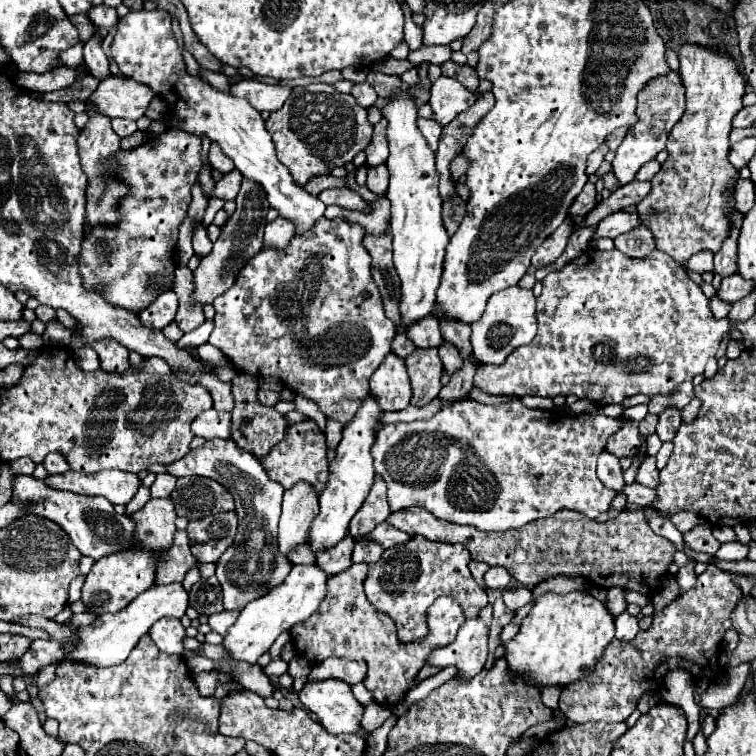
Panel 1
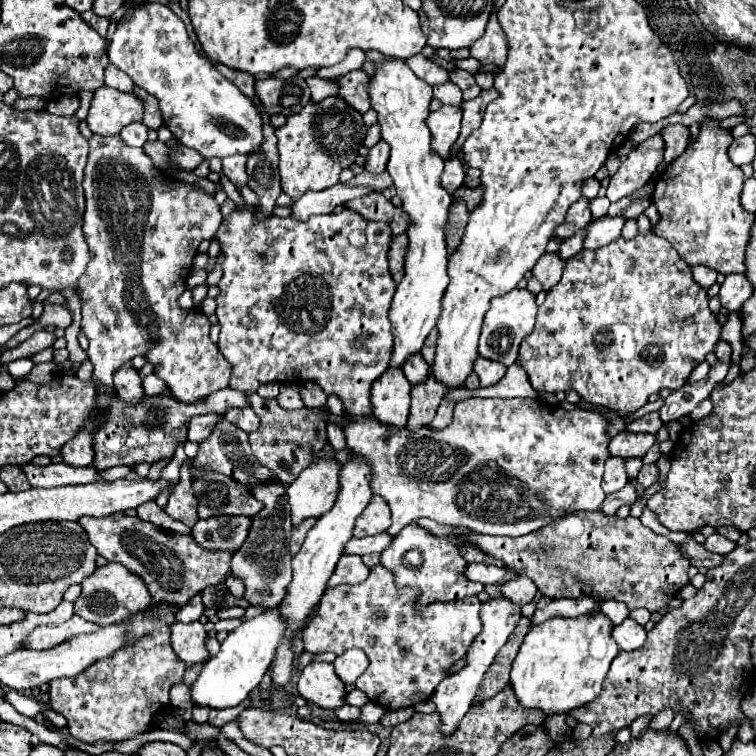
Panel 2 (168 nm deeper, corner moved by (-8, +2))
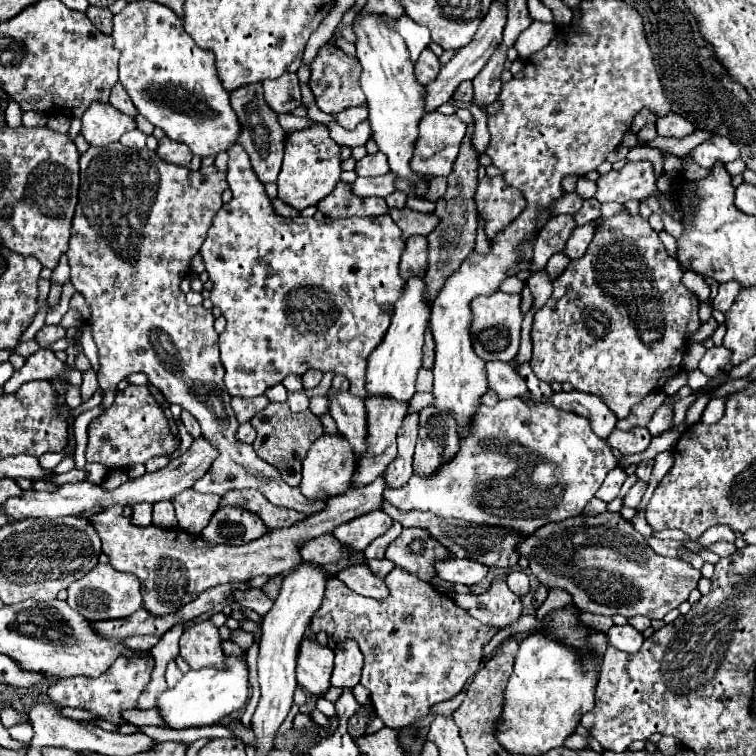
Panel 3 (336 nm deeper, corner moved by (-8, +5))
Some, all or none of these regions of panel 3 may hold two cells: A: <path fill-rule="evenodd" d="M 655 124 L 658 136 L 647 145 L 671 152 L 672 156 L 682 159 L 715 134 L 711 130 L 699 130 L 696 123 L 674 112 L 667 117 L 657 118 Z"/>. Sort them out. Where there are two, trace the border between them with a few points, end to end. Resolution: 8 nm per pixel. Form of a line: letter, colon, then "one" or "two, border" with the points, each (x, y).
A: two, border (698, 130), (696, 129), (681, 138), (658, 136)

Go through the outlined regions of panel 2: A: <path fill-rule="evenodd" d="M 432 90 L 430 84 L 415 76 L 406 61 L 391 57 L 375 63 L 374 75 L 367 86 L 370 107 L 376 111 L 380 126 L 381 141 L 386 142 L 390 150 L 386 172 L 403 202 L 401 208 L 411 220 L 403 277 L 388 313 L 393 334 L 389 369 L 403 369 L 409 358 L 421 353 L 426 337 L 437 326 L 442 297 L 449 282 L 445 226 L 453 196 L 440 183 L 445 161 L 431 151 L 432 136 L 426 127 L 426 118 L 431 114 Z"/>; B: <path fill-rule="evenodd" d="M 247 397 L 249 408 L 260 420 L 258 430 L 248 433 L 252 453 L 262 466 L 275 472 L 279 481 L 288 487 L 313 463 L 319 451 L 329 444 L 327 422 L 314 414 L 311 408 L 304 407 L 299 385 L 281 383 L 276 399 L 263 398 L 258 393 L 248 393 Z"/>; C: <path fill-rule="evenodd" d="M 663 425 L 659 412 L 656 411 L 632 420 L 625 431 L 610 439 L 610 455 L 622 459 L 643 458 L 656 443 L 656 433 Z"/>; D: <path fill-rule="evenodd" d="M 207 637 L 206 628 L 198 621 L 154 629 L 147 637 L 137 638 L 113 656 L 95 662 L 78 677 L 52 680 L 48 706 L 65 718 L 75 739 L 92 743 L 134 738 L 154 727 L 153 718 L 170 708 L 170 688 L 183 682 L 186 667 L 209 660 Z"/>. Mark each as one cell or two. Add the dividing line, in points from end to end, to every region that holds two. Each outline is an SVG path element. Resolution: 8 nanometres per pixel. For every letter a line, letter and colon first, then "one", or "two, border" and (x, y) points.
A: one
B: two, border (276, 399), (282, 408), (293, 409), (303, 407)
C: two, border (625, 431), (650, 432), (655, 435)
D: two, border (171, 626), (171, 648), (187, 665)

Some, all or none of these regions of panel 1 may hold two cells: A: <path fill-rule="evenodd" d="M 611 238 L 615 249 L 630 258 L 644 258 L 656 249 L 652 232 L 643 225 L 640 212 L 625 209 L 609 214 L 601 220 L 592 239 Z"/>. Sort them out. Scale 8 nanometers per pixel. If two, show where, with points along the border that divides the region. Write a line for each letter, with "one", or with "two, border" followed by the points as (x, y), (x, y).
A: two, border (642, 225), (618, 234), (613, 239)

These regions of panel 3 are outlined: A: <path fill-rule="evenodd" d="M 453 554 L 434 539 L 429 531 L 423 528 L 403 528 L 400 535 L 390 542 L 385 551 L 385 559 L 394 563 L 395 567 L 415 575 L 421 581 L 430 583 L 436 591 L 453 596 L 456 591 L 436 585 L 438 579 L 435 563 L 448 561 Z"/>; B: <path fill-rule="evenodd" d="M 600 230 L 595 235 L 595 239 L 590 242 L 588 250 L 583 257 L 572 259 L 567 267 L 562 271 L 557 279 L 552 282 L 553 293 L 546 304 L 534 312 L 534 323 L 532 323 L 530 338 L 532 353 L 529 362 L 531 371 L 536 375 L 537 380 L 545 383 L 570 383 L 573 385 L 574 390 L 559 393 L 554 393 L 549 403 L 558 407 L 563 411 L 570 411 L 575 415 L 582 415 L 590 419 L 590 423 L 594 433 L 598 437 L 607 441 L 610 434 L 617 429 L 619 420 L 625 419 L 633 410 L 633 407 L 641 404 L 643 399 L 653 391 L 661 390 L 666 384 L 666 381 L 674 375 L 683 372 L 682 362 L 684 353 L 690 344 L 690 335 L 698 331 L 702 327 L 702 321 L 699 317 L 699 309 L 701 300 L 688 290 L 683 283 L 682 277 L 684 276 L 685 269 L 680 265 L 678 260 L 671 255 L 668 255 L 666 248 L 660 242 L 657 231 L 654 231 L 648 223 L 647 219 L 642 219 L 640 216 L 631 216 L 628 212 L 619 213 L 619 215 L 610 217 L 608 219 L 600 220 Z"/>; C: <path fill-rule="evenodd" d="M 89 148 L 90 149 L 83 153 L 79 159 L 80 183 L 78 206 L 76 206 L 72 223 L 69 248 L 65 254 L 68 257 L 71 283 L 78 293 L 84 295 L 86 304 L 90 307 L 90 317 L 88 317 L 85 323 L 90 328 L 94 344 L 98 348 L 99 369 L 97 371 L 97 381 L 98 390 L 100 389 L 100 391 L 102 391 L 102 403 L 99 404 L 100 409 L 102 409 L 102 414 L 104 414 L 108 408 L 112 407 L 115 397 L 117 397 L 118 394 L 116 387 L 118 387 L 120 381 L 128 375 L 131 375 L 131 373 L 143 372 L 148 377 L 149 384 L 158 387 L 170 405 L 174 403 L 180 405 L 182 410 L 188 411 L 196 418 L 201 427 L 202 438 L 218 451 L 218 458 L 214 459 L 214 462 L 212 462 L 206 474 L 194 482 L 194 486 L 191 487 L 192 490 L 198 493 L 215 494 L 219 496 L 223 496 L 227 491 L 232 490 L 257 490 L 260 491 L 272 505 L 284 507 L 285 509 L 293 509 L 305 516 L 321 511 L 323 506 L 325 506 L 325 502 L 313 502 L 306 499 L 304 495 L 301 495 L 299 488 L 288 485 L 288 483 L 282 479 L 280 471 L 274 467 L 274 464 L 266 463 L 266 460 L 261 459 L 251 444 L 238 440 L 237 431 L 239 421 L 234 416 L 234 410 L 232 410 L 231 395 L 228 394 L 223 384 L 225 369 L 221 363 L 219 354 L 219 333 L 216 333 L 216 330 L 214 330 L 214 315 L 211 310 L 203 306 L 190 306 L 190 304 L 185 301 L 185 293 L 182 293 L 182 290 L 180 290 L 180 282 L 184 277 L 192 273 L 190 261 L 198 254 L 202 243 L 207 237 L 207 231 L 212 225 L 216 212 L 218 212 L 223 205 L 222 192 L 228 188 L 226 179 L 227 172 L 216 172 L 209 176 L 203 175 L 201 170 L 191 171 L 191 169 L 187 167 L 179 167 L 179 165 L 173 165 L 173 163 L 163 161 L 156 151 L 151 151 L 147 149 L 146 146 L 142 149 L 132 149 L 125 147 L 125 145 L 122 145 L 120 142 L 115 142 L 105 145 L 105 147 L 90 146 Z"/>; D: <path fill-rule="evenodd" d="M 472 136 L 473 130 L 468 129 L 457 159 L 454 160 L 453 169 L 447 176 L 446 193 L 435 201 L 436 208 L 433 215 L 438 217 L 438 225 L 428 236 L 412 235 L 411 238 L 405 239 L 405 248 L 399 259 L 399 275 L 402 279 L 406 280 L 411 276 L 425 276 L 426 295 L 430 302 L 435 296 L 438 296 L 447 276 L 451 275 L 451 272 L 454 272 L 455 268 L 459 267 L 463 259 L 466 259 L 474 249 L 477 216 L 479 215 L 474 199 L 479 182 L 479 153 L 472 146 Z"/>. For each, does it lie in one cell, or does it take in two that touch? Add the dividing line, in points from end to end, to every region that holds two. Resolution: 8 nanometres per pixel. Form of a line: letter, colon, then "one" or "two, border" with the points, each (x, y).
A: one
B: two, border (574, 390), (596, 395), (619, 419)
C: one
D: two, border (426, 236), (427, 266), (425, 275)

